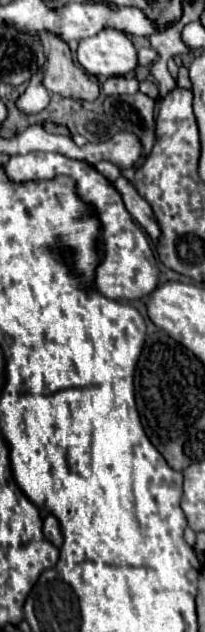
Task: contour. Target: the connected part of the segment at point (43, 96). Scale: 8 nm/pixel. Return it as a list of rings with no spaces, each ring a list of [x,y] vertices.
[[[42,74],[32,78],[32,84],[28,84],[28,88],[20,94],[20,98],[16,98],[16,108],[26,114],[26,116],[34,116],[40,110],[44,110],[50,102],[50,96],[44,88],[38,86],[38,80],[42,78]]]

